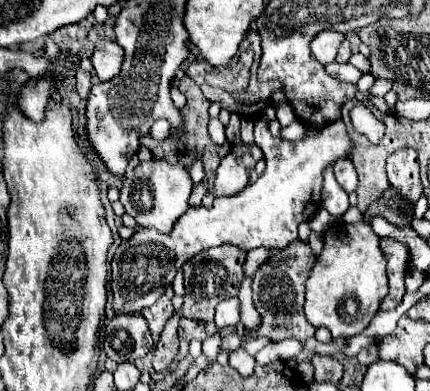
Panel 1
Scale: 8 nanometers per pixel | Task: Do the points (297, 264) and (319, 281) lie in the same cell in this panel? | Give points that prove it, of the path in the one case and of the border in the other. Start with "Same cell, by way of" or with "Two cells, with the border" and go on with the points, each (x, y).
Two cells, with the border (315, 329), (307, 321), (304, 304), (306, 295), (305, 283), (311, 276), (316, 258)

